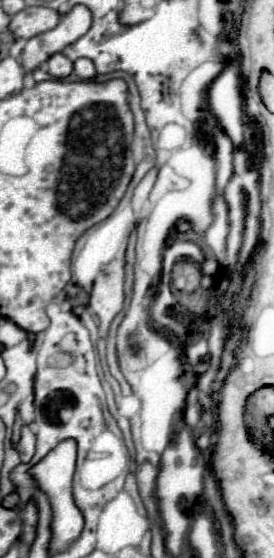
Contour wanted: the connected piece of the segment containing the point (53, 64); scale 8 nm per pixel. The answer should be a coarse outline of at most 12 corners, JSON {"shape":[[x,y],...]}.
{"shape":[[63,53],[51,55],[47,73],[63,79],[73,71]]}

